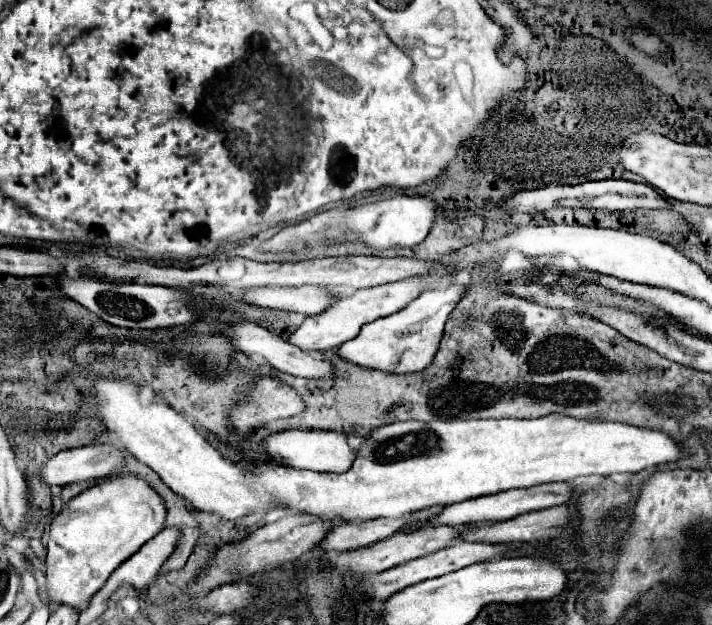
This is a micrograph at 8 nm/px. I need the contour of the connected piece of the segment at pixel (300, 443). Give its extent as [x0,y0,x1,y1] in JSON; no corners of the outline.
[263,430,355,472]

